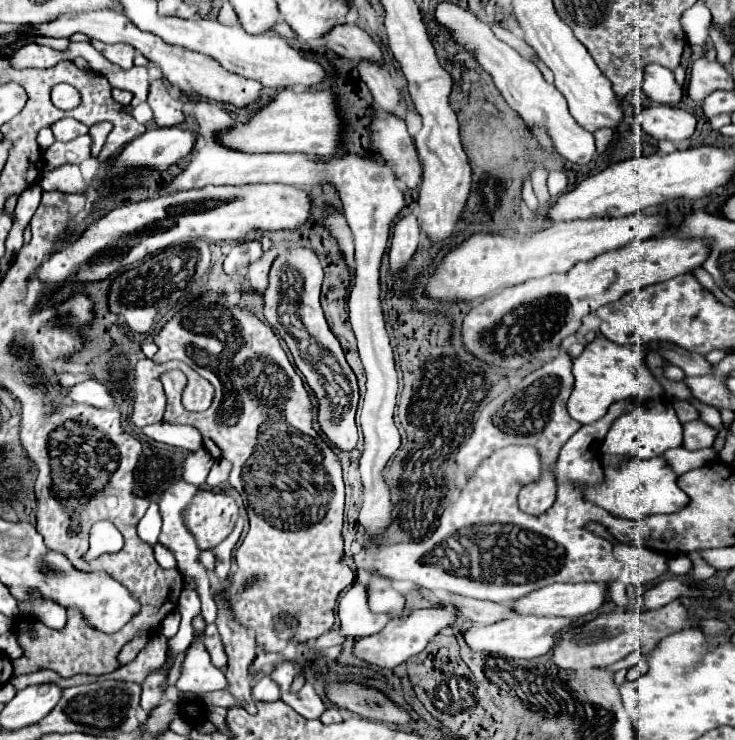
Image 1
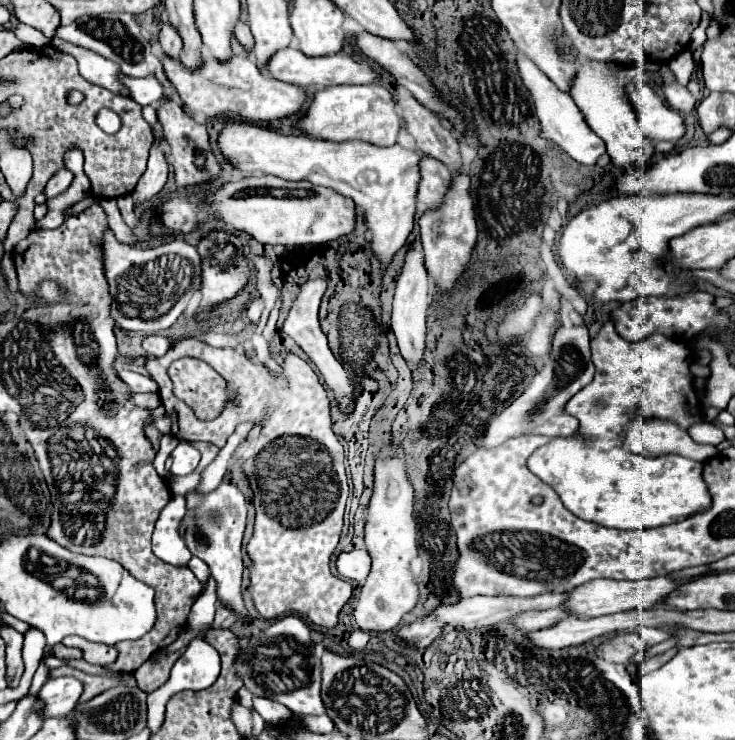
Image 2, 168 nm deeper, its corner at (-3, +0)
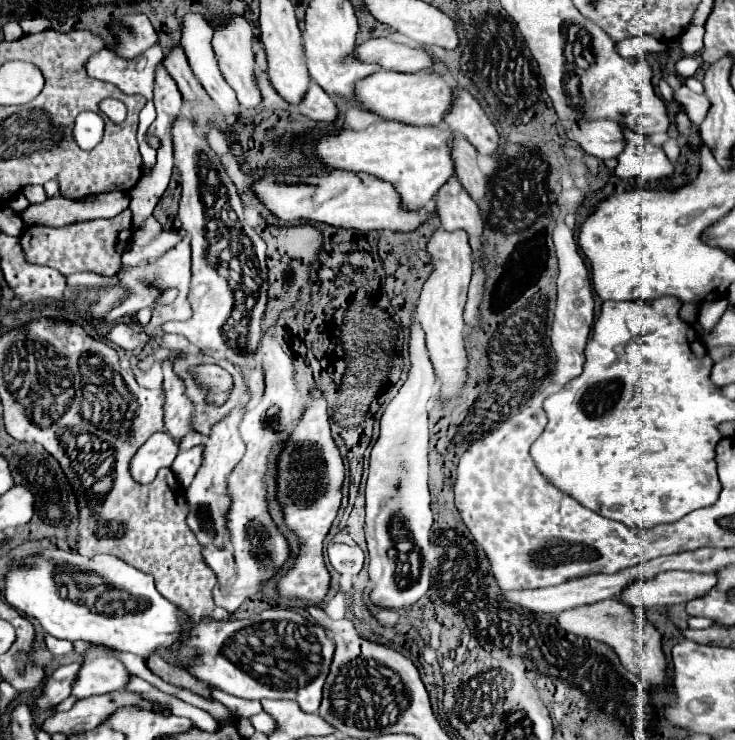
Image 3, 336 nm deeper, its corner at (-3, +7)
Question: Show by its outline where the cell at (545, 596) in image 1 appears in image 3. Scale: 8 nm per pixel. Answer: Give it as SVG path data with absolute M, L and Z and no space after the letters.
M660 572L652 580L640 580L626 586L618 600L632 608L660 608L670 604L686 604L706 594L716 584L716 574L698 572Z

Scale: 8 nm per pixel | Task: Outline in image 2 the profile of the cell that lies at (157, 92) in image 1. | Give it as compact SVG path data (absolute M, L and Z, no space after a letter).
M162 101L162 107L158 109L158 121L164 127L164 137L170 145L170 163L174 167L174 175L176 175L176 185L178 187L194 187L194 185L202 185L208 183L212 179L216 179L220 175L220 163L210 147L208 141L208 131L204 125L198 125L192 117L188 117L184 113L182 107L178 107L174 101Z

